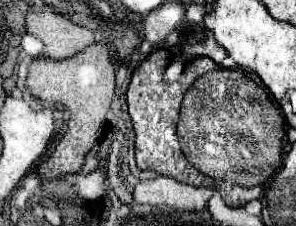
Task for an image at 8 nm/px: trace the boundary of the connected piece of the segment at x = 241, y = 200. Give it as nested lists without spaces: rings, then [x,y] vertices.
[[[156,49],[154,53],[148,55],[148,59],[134,69],[132,73],[132,79],[130,79],[130,85],[128,85],[128,93],[126,93],[126,99],[128,99],[128,109],[130,109],[130,117],[132,117],[132,125],[134,125],[134,133],[136,133],[136,163],[140,169],[154,169],[158,171],[160,175],[166,175],[166,177],[172,177],[180,183],[188,183],[188,185],[206,185],[206,187],[212,187],[216,189],[222,199],[230,205],[230,207],[242,207],[246,205],[248,201],[252,199],[258,199],[260,195],[260,187],[240,187],[240,185],[232,185],[228,181],[216,181],[200,171],[196,171],[196,167],[192,167],[182,149],[180,149],[180,141],[178,141],[178,131],[176,131],[176,125],[178,125],[178,111],[180,111],[180,103],[182,103],[182,97],[186,93],[186,89],[190,87],[192,79],[194,79],[194,69],[206,69],[206,59],[198,59],[190,65],[186,65],[186,69],[190,71],[184,71],[182,77],[174,83],[168,83],[164,79],[164,73],[166,73],[166,67],[170,65],[170,51],[168,49]]]

